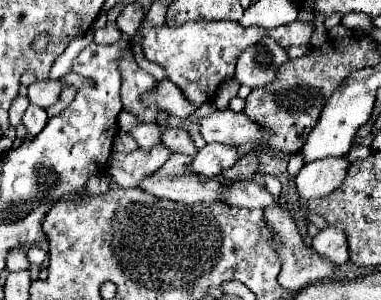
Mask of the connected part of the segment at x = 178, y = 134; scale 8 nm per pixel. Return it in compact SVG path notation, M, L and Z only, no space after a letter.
M166 128L162 134L162 144L166 144L166 148L170 148L172 152L184 152L190 156L196 156L198 152L192 138L182 128Z

